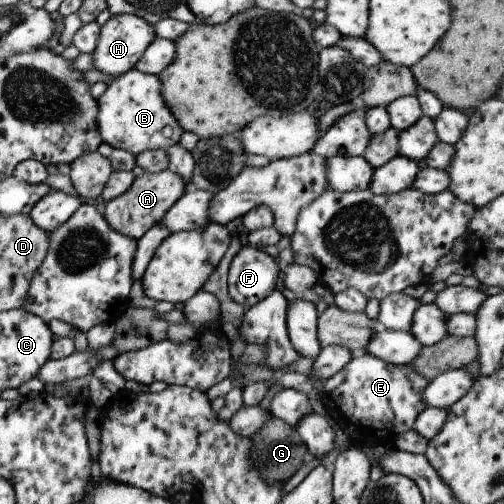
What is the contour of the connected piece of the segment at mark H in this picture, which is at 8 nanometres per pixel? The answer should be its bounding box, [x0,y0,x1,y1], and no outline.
[90,13,155,77]

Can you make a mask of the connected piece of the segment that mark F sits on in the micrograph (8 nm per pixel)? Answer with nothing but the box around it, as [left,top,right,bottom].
[228,247,278,309]

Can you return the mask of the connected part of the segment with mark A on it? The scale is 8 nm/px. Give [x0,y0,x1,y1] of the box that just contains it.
[102,169,184,240]

